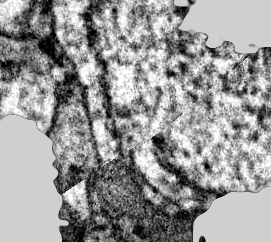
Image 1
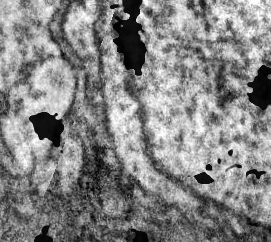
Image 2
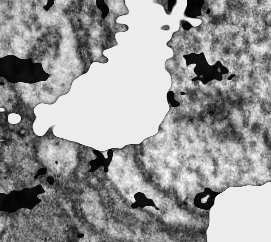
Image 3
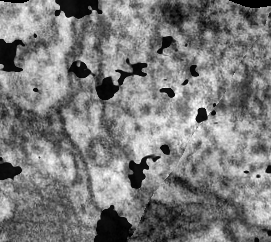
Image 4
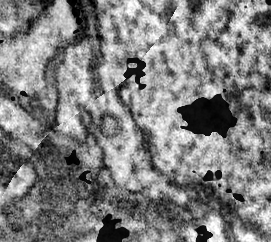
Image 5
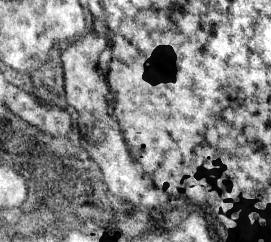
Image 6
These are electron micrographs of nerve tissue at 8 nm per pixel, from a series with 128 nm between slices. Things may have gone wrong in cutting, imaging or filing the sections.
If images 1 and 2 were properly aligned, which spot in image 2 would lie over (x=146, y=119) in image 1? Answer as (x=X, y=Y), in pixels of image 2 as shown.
(x=168, y=96)

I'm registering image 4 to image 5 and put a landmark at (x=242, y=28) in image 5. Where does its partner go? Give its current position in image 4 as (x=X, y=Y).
(x=225, y=54)

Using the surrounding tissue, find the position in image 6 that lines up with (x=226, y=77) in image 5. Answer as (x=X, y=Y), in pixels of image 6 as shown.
(x=216, y=88)

